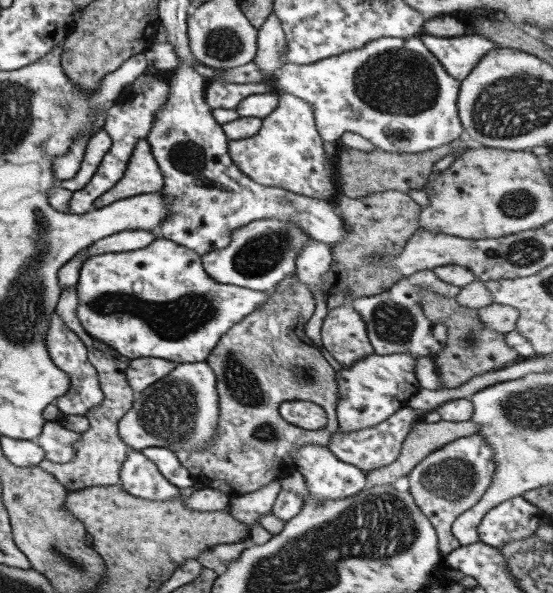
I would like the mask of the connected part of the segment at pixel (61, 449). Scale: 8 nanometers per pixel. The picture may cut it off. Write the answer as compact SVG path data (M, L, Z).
M46 421L36 442L44 449L46 459L64 464L74 458L73 442L78 439L81 439L80 432L68 430L61 423Z

